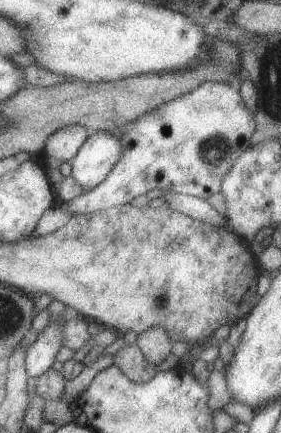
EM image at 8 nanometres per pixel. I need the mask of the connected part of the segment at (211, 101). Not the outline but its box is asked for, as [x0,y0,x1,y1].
[69,82,255,215]

